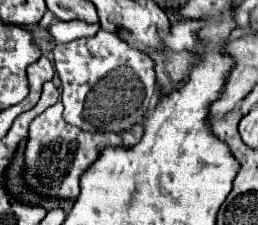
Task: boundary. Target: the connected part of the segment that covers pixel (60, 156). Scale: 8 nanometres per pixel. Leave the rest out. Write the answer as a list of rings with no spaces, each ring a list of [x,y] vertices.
[[[62,103],[48,107],[42,115],[38,115],[30,123],[26,151],[24,151],[24,183],[30,191],[48,197],[48,199],[70,199],[74,201],[78,197],[78,181],[80,175],[98,159],[102,149],[106,147],[134,147],[142,135],[144,127],[134,125],[130,133],[86,133],[78,127],[68,125],[62,119]]]

